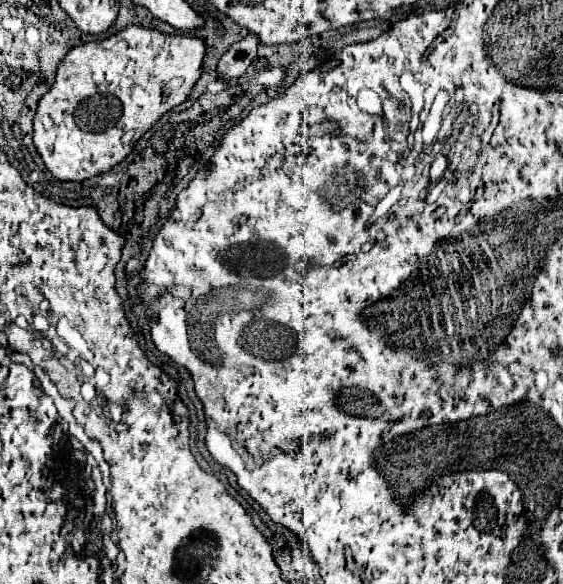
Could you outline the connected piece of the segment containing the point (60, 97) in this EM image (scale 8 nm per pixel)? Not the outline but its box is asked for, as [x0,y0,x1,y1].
[33,26,205,180]

